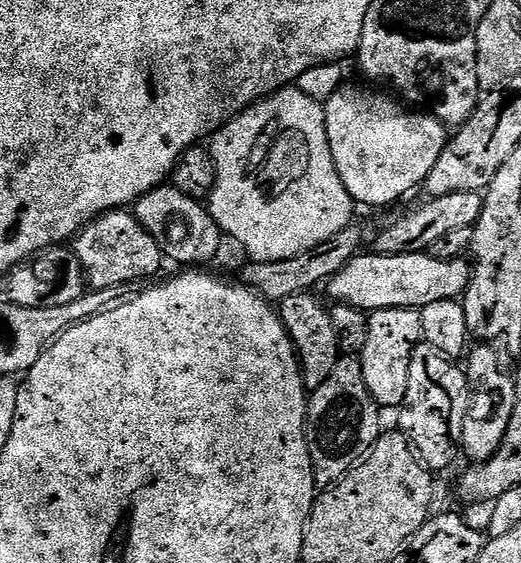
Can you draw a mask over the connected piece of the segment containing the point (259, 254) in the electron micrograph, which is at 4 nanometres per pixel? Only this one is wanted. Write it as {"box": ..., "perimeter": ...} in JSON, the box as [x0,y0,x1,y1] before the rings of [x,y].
{"box":[209,85,357,263],"perimeter":[[[297,85],[283,87],[279,91],[275,91],[266,99],[260,99],[258,103],[254,103],[251,107],[245,108],[237,118],[230,119],[229,122],[222,127],[220,131],[216,131],[210,140],[211,156],[217,165],[217,185],[213,185],[213,193],[209,200],[209,210],[213,221],[217,221],[219,230],[224,236],[236,239],[243,246],[246,257],[253,263],[268,263],[269,261],[285,261],[289,257],[297,257],[297,253],[305,253],[305,249],[313,249],[313,245],[321,245],[321,241],[329,241],[329,237],[337,237],[337,233],[341,233],[341,229],[352,226],[357,210],[357,204],[351,198],[349,189],[345,189],[345,185],[341,181],[341,177],[337,173],[337,165],[333,165],[333,153],[329,149],[329,137],[325,129],[325,113],[323,112],[324,104],[313,101],[313,97],[301,93],[301,89]]]}

